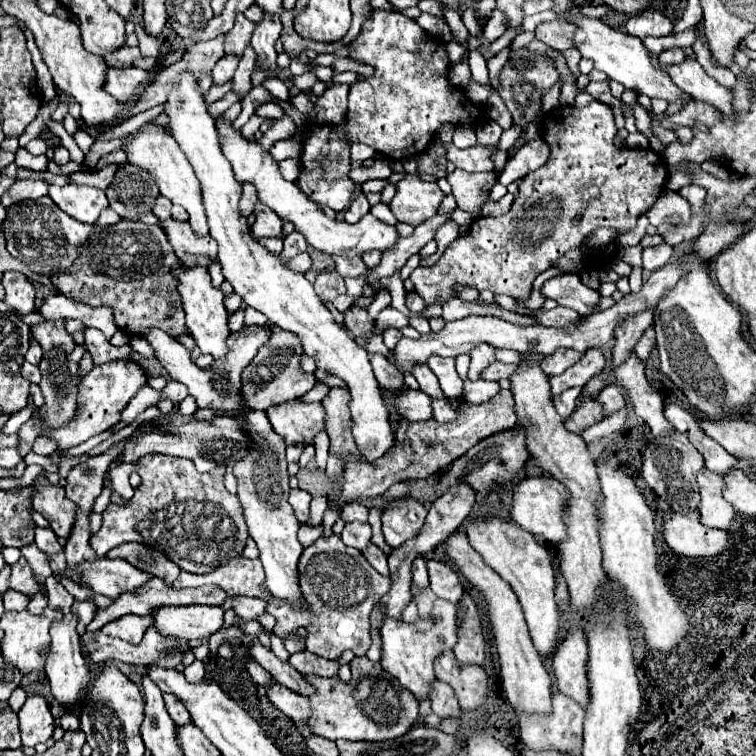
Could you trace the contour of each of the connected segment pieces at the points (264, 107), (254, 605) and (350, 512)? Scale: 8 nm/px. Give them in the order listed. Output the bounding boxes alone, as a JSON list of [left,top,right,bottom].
[[256,103,284,117],[220,597,264,621],[340,501,368,523]]

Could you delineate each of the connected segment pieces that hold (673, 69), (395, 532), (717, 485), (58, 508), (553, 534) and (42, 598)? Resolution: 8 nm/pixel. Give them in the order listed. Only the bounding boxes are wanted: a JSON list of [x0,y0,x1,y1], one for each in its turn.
[[666,59,732,117],[382,497,426,549],[696,469,736,529],[32,473,76,539],[508,475,566,543],[28,593,48,615]]

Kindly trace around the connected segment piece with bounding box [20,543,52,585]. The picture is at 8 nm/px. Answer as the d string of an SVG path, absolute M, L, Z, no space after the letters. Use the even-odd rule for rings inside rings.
M34 543L28 545L28 547L22 547L20 553L26 557L26 561L28 561L28 563L32 565L32 569L36 571L36 575L38 575L38 577L36 577L38 583L44 585L46 577L52 573L52 569L50 569L50 565L48 565L48 555L42 553Z

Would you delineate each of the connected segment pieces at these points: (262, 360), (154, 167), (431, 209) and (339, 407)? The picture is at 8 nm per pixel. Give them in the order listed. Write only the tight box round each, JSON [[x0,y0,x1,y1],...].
[[242,325,316,411],[120,121,208,235],[390,175,444,227],[322,387,356,459]]

